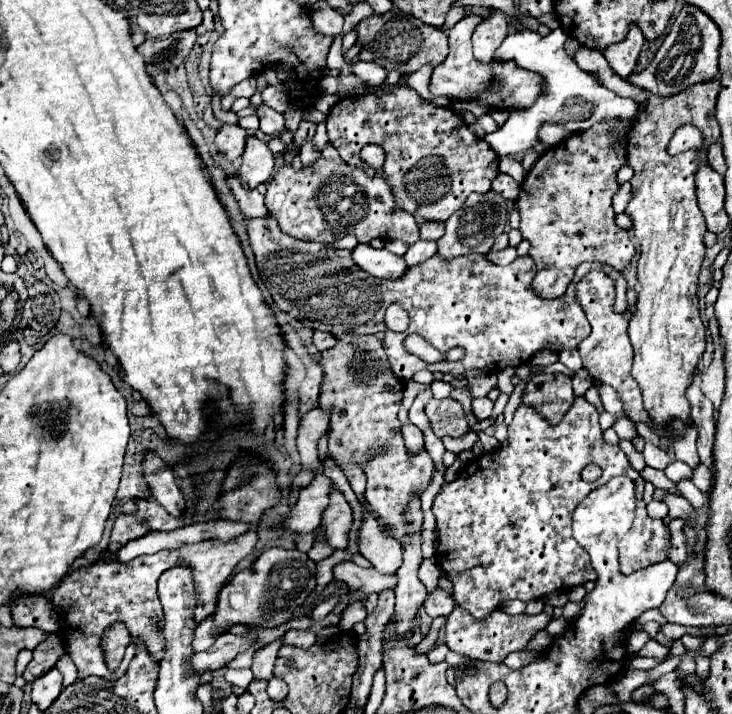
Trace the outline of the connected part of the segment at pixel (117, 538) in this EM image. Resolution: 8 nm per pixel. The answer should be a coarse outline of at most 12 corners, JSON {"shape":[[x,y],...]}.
{"shape":[[118,516],[109,550],[115,552],[129,540],[151,532],[135,516]]}

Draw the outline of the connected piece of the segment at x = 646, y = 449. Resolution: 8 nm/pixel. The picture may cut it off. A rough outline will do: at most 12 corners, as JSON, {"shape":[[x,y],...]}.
{"shape":[[651,442],[643,446],[647,466],[665,470],[671,456]]}

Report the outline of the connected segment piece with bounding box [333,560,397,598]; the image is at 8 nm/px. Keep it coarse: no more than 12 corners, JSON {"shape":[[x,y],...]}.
{"shape":[[351,560],[333,568],[335,580],[351,590],[361,588],[361,598],[385,588],[395,588],[397,576],[359,568]]}

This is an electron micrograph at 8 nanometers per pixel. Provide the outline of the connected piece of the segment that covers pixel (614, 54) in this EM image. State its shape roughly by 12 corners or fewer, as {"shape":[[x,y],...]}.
{"shape":[[631,24],[619,44],[605,48],[603,56],[627,78],[643,46],[643,32]]}

